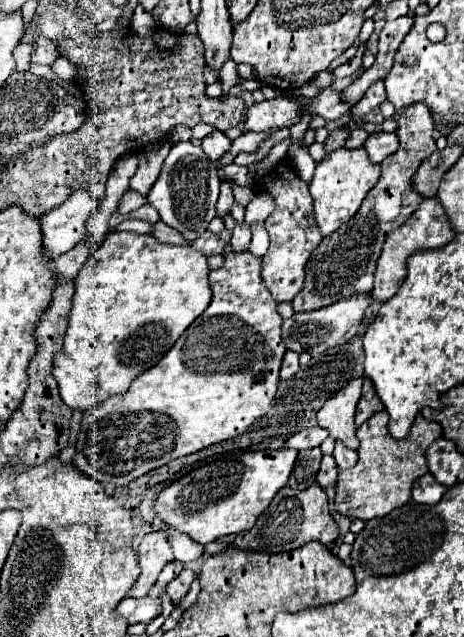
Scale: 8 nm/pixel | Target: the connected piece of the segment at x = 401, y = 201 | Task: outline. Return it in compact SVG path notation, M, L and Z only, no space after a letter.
M415 103L405 107L403 111L395 111L393 115L397 123L395 135L399 137L397 153L389 155L381 163L381 177L375 187L363 199L363 205L355 213L355 217L341 225L337 231L327 235L321 245L313 251L307 267L305 267L305 285L293 299L295 311L313 311L327 305L333 305L345 297L353 297L359 293L369 293L373 287L375 263L381 255L383 243L391 231L401 227L409 215L423 203L423 195L415 189L415 173L425 157L437 151L433 139L433 119L429 109L423 103Z

